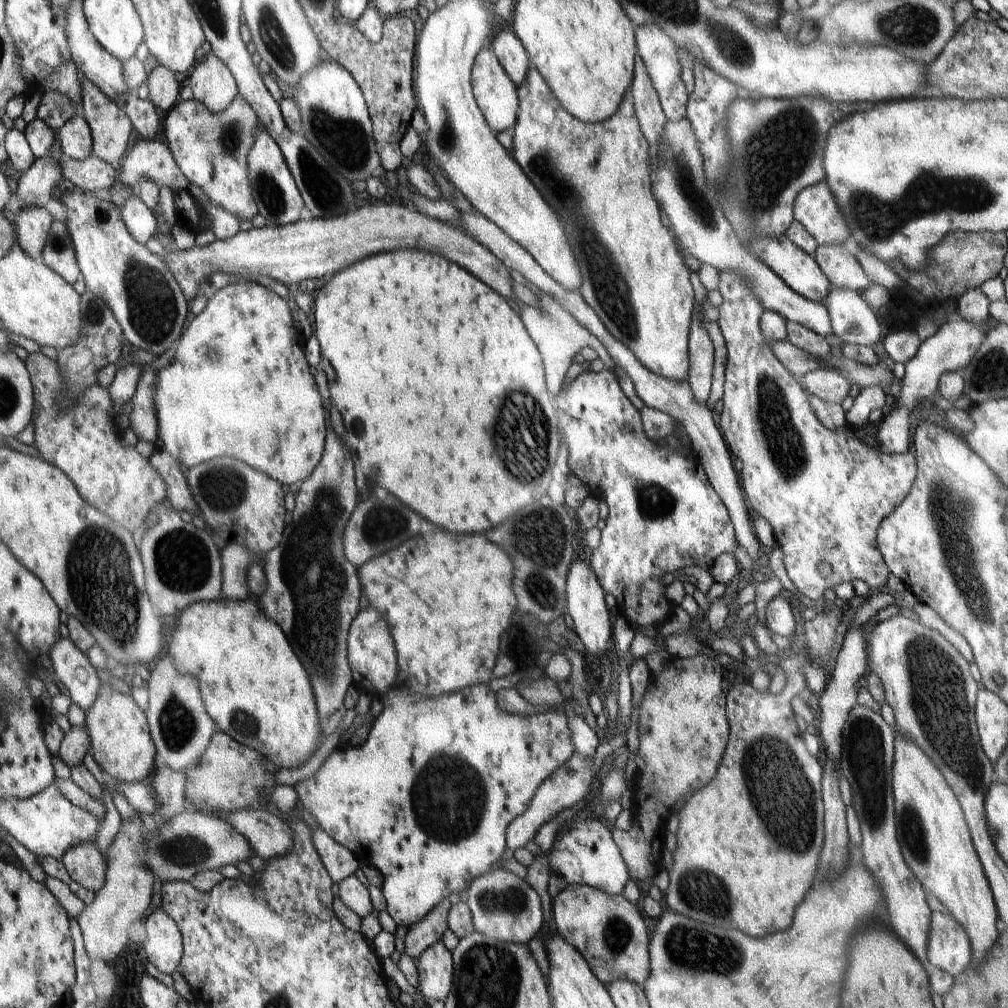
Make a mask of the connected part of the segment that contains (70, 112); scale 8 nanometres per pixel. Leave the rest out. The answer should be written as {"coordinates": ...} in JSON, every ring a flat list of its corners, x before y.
{"coordinates":[[46,91,38,104,37,117,43,120,55,132,74,116,84,116,83,110,76,110,76,106,62,96,60,92]]}

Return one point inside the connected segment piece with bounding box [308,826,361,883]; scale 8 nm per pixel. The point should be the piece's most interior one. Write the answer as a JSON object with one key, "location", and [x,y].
{"location":[340,862]}

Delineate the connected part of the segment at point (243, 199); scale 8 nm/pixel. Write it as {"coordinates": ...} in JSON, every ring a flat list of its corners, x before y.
{"coordinates":[[240,95,220,114,212,114,196,98,180,100,164,118,166,142,182,174,200,188,212,204,228,210,240,221,252,220,259,213,252,198,247,162,258,127,256,113]]}

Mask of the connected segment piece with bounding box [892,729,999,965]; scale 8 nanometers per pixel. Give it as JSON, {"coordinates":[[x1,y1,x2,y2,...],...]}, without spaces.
{"coordinates":[[894,729,893,731,892,790,895,808,894,816,904,862,914,872,914,876,918,878,927,894,934,894,949,914,953,916,954,920,966,930,966,936,968,936,970,946,972,946,973,965,975,965,986,958,988,950,996,944,999,937,998,928,996,927,999,916,992,889,978,853,974,848,960,803,956,800,956,796,950,790,942,773,914,742,910,742,898,730]]}

